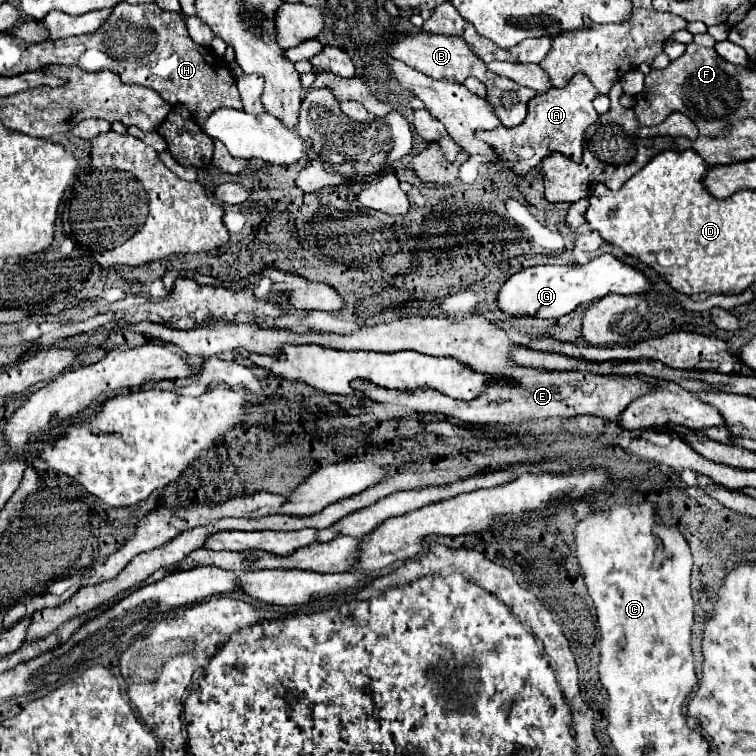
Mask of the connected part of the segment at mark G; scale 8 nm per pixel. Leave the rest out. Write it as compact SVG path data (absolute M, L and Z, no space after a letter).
M601 254L585 266L533 266L513 274L497 294L497 308L515 318L535 316L551 320L573 312L579 304L589 304L607 294L641 294L647 288L649 282L641 272L619 262L611 254Z

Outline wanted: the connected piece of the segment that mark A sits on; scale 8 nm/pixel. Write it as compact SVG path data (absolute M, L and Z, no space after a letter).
M575 74L565 88L551 88L543 94L537 94L529 102L529 112L527 112L527 118L523 120L523 124L519 124L515 128L499 126L489 132L479 130L479 132L475 132L475 136L479 140L487 142L495 150L495 154L501 162L513 162L515 166L505 166L505 168L509 168L517 176L527 174L533 168L537 168L541 164L541 160L545 156L549 156L551 152L559 152L563 156L569 156L569 160L579 162L581 154L583 154L585 130L597 122L597 112L591 104L595 96L597 96L597 90L589 82L589 78L585 74Z

